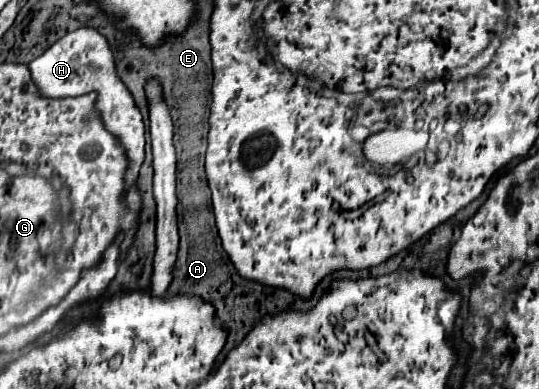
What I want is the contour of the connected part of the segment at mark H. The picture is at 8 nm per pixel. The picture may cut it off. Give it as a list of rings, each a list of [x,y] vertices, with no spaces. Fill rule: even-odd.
[[[80,28],[68,32],[56,44],[52,44],[42,56],[28,64],[32,84],[38,88],[38,94],[44,98],[72,98],[88,92],[96,92],[94,108],[102,116],[104,128],[114,134],[114,138],[124,148],[128,166],[126,166],[126,190],[134,186],[138,178],[138,170],[144,162],[144,122],[140,110],[134,104],[128,88],[118,80],[114,70],[112,50],[102,34],[94,28]]]

